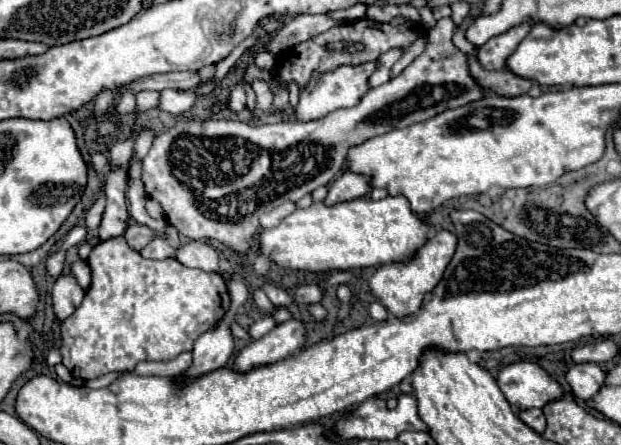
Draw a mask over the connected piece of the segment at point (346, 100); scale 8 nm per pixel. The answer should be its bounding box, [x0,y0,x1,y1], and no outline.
[297,62,375,120]

